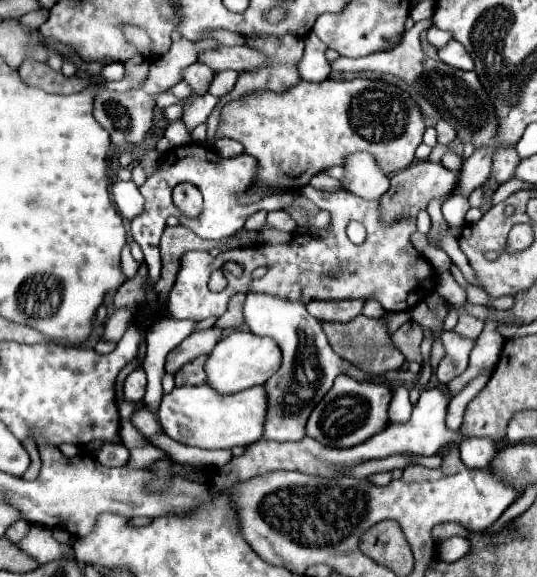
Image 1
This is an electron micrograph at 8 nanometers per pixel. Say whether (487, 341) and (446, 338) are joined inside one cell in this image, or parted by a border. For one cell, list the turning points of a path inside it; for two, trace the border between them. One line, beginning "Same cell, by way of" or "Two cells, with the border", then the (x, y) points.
Two cells, with the border (446, 387), (455, 377), (462, 375), (467, 370), (470, 354), (476, 340)

